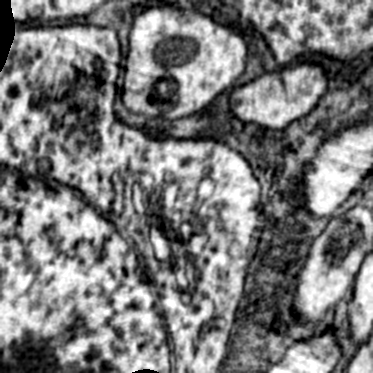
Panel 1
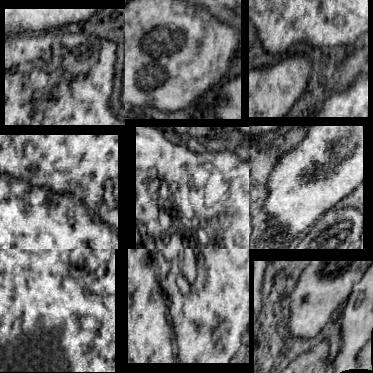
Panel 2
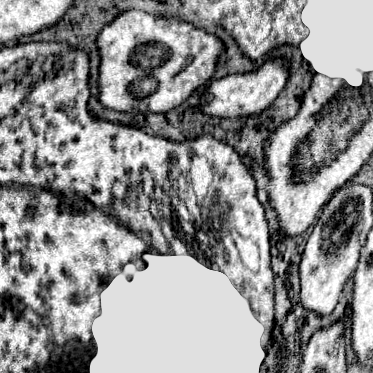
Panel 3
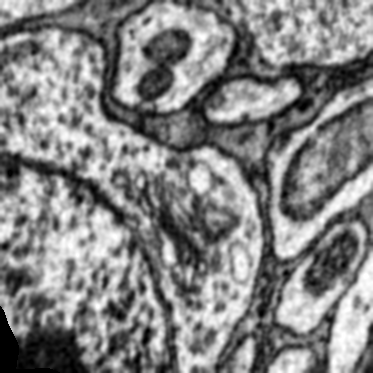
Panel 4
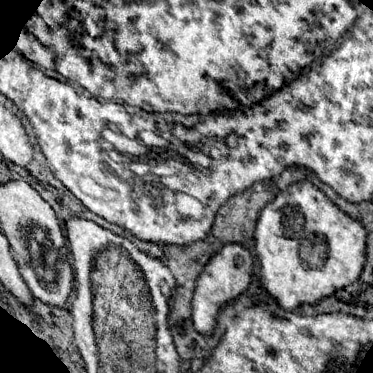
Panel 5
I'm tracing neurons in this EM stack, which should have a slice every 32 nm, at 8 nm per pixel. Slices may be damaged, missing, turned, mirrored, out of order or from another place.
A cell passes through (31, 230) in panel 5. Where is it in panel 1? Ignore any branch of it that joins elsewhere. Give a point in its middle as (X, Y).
(338, 255)

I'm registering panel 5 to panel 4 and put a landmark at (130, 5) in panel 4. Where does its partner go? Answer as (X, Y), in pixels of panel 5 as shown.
(369, 249)

